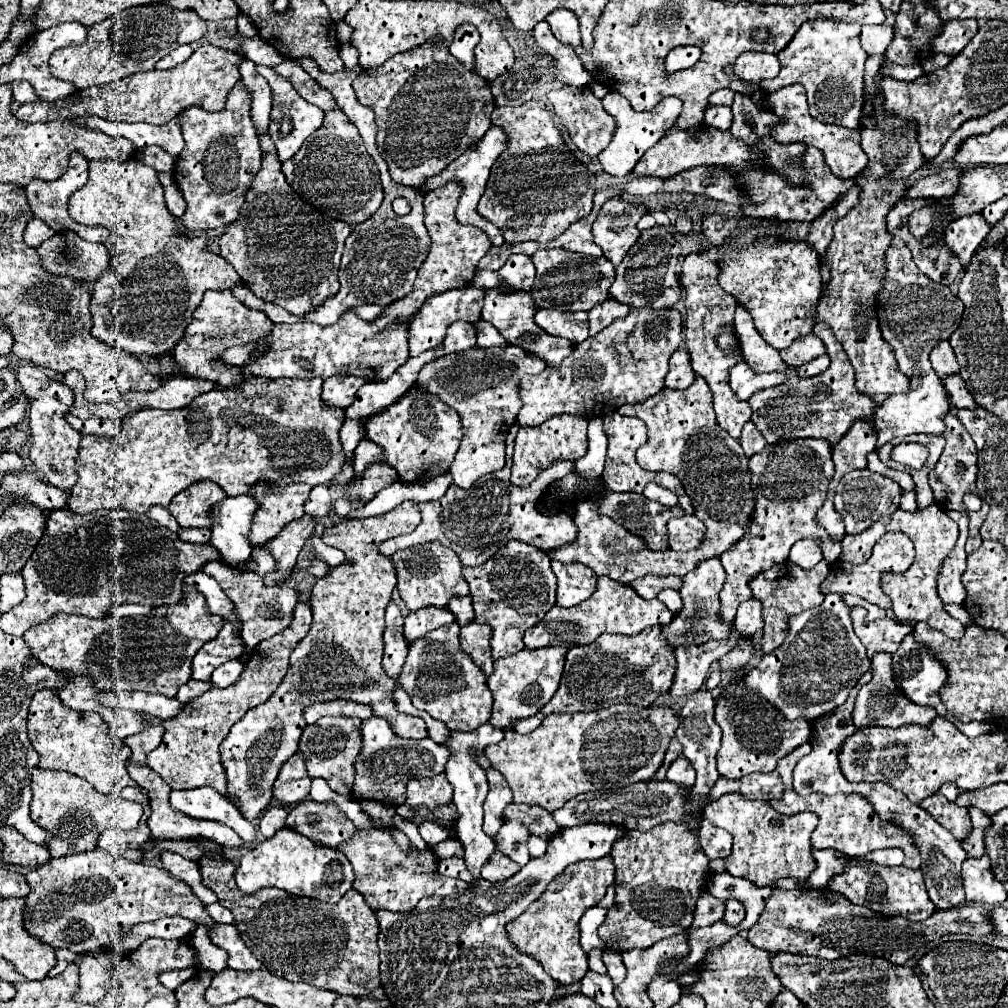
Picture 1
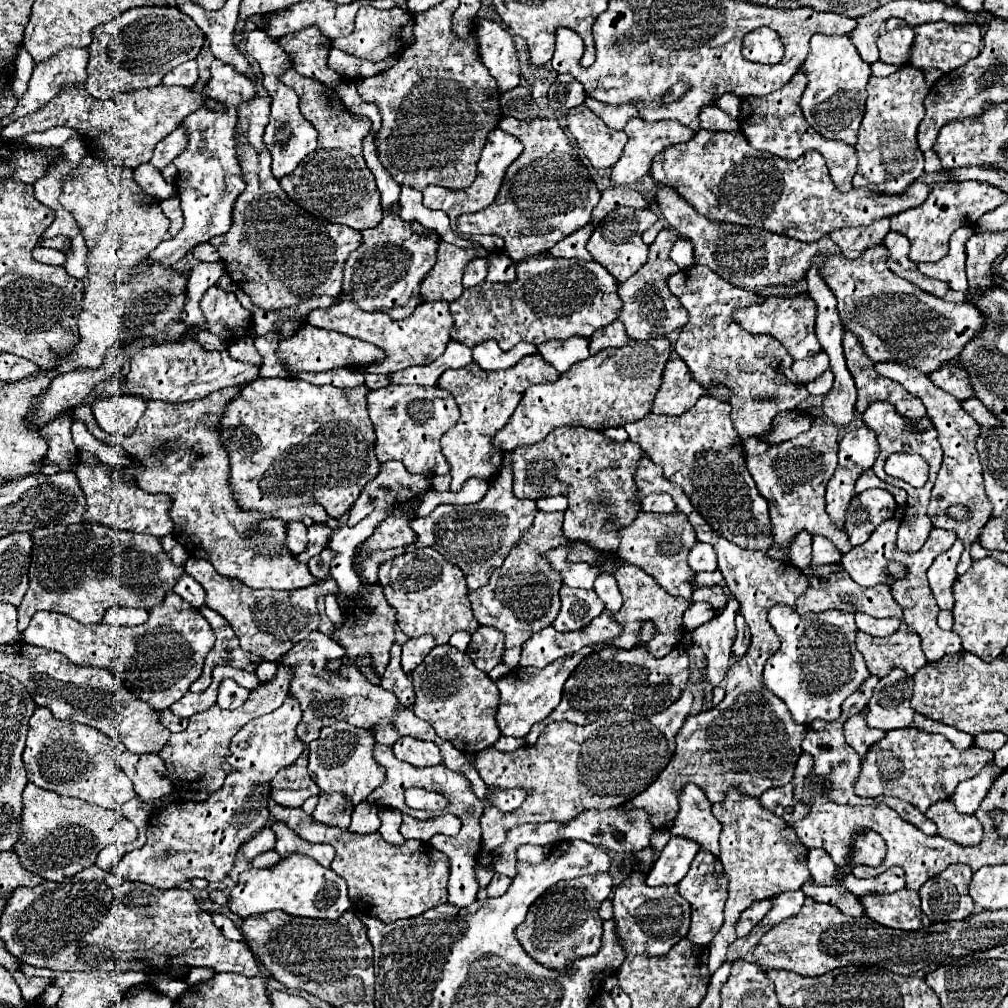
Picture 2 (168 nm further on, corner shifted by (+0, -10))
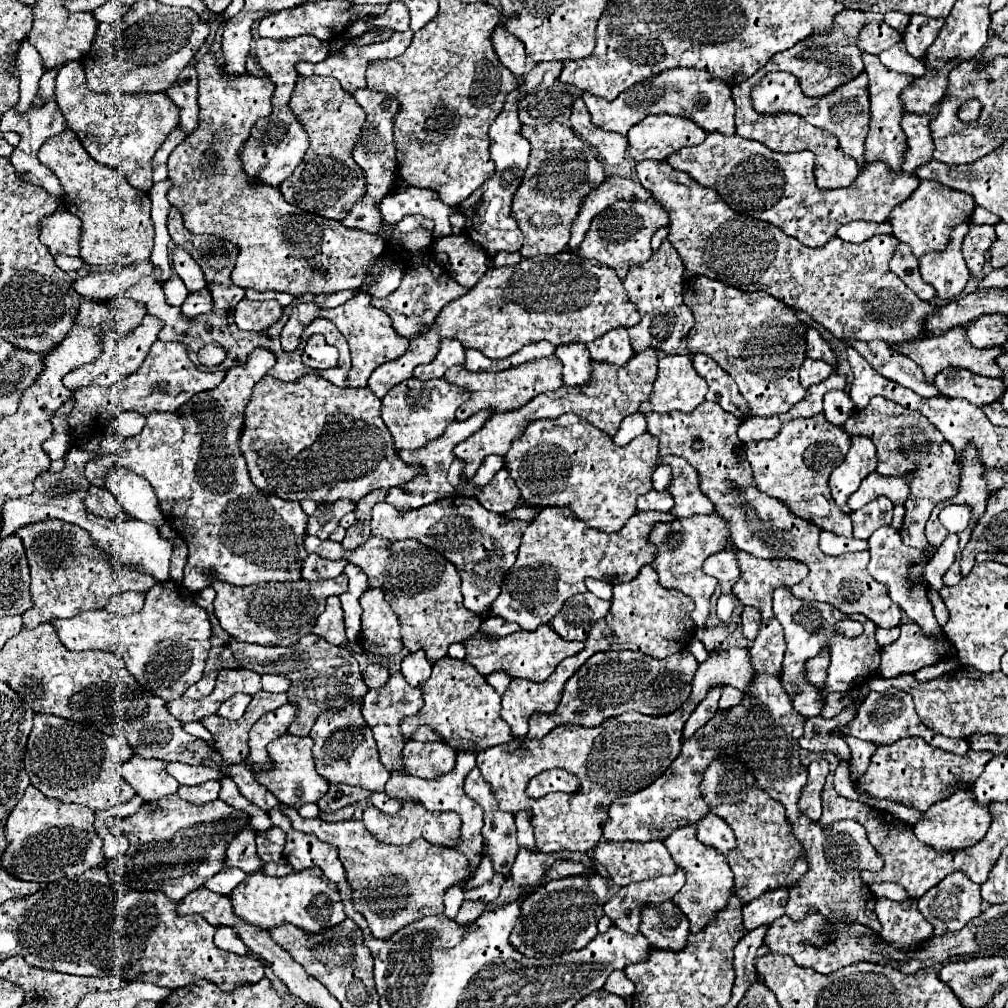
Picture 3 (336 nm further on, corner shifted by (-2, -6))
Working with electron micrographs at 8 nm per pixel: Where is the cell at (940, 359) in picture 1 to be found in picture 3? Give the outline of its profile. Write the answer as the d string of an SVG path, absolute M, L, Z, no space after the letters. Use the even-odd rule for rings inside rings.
M956 367L942 369L936 375L934 385L944 397L950 397L950 399L962 397L962 399L968 399L980 407L1000 401L1006 391L1004 381L1000 381L1000 379L982 377L972 371L956 369Z

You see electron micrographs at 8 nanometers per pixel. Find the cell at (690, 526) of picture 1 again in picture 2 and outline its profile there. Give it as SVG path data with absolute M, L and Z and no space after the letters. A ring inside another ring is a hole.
M694 543L694 547L688 551L688 565L692 567L692 571L714 571L718 569L716 563L716 553L712 549L712 545L706 543Z

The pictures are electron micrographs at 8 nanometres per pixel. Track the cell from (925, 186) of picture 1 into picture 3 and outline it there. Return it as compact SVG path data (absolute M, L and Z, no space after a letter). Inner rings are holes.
M708 133L704 143L680 149L668 157L668 163L692 175L700 185L716 189L738 213L768 221L808 247L826 245L844 223L854 219L884 223L892 207L906 201L916 191L916 185L920 185L920 179L912 173L894 173L886 163L870 163L850 187L834 191L818 189L814 181L814 153L776 153L768 151L762 143L736 135L724 137L722 133Z

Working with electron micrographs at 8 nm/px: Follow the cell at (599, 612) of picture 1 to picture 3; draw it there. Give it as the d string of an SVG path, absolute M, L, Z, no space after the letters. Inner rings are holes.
M540 625L536 631L518 631L500 639L492 639L482 631L474 633L470 639L462 643L466 647L466 661L476 667L478 673L490 675L496 671L504 671L510 677L522 677L528 681L546 681L560 661L576 655L584 643L568 643L560 635L556 635L550 625Z

